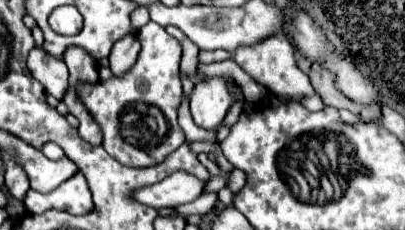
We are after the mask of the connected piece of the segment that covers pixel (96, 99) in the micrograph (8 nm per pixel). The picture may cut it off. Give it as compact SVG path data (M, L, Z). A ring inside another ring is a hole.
M149 21L145 27L139 29L139 41L141 41L141 55L135 63L135 67L125 77L111 77L109 81L99 81L97 85L81 85L79 97L89 107L95 121L101 125L103 131L103 149L115 157L119 163L127 167L151 167L161 161L165 161L167 155L171 155L177 147L185 143L185 135L181 127L177 125L177 103L181 103L181 79L179 79L179 61L181 61L181 45L177 39L173 39L161 25ZM153 109L159 109L159 113L165 119L165 129L159 129L157 119L151 115Z

